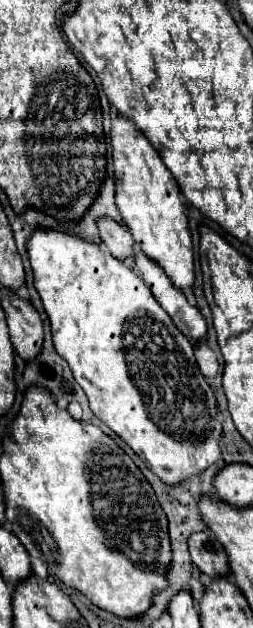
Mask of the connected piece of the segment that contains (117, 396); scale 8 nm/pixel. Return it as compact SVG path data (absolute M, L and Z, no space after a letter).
M34 231L28 239L28 257L36 291L50 319L54 347L70 365L74 379L90 401L92 413L166 485L180 485L218 463L222 421L218 419L214 391L198 369L194 345L176 329L174 321L134 269L116 261L108 251L100 251L100 247L62 231Z

